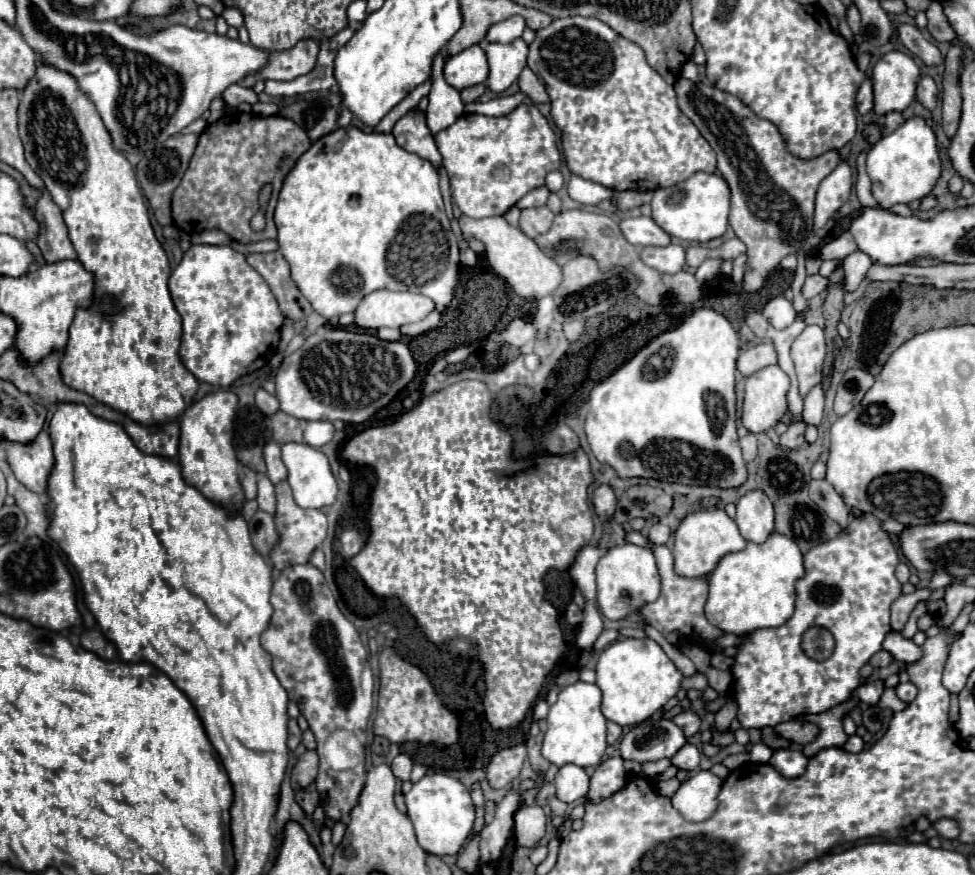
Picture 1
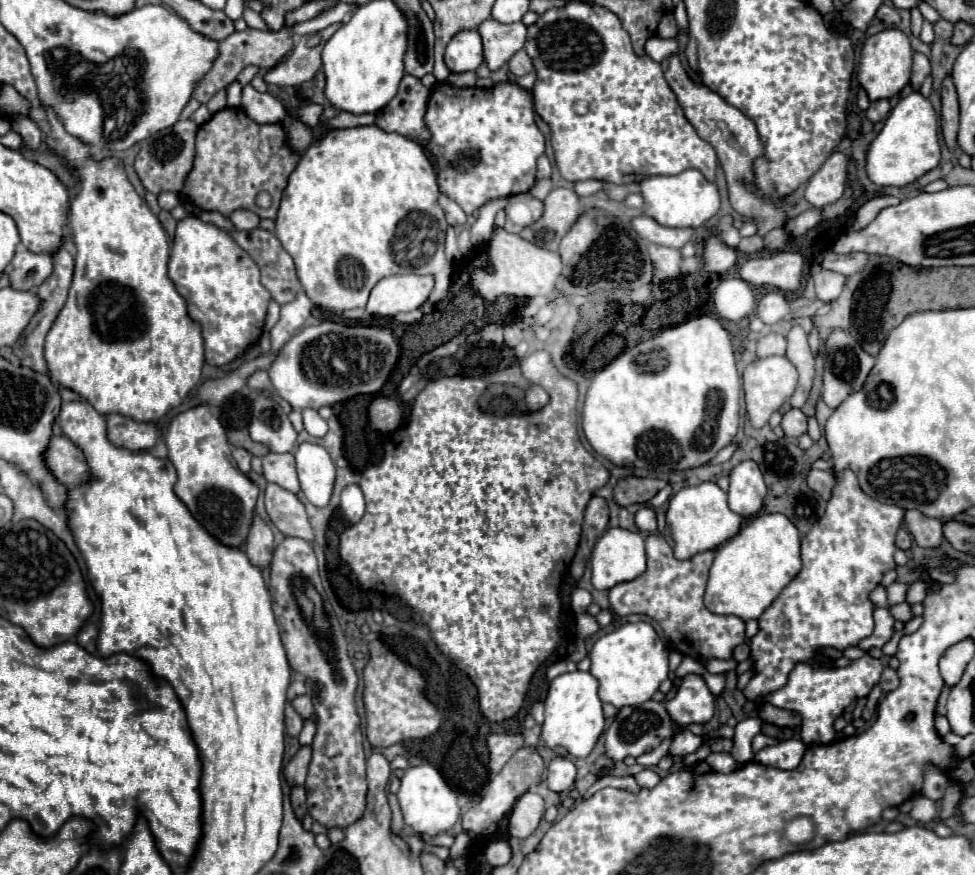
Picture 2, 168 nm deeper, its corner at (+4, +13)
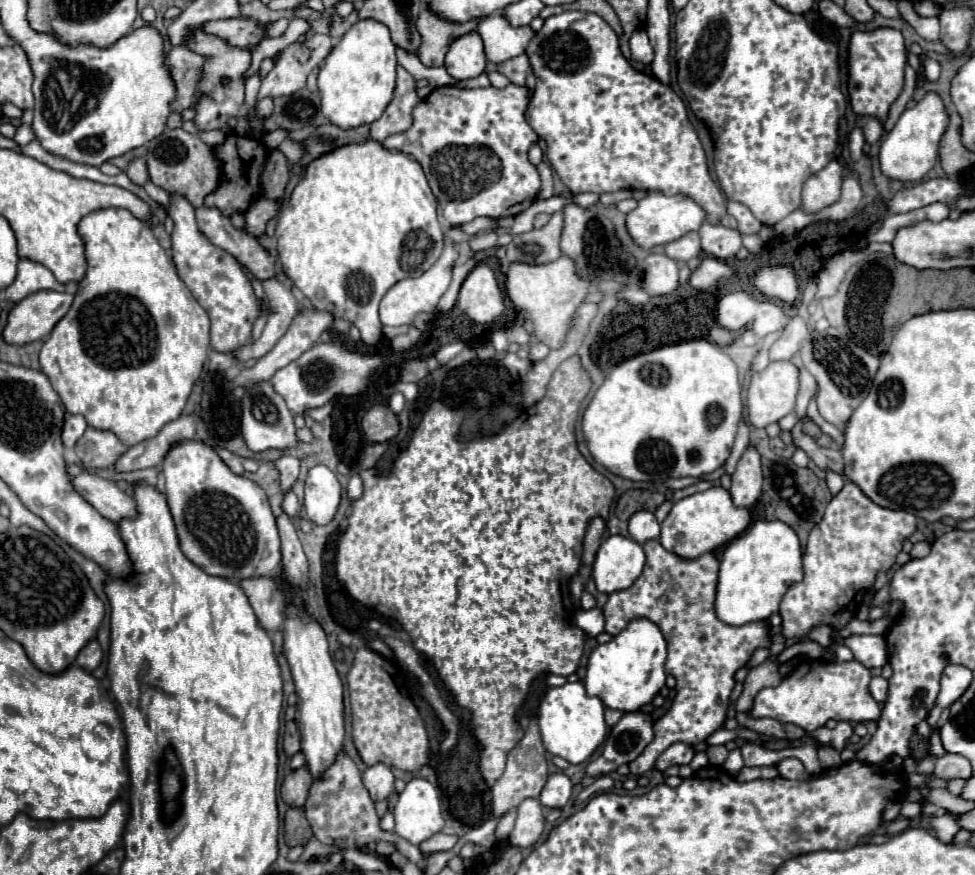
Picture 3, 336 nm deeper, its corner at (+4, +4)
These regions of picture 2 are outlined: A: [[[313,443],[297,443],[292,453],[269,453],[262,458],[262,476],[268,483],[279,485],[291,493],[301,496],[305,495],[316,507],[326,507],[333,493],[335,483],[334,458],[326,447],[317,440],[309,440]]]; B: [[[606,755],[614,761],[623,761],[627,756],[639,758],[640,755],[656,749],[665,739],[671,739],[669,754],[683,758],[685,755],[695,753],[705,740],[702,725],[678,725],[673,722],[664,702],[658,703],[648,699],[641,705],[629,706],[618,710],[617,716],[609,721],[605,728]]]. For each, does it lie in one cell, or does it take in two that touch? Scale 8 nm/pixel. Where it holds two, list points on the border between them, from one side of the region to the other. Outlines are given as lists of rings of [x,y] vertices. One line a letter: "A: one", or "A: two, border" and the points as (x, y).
A: two, border (292, 453), (296, 474), (301, 494)
B: two, border (704, 737), (690, 731), (680, 731), (671, 739)

